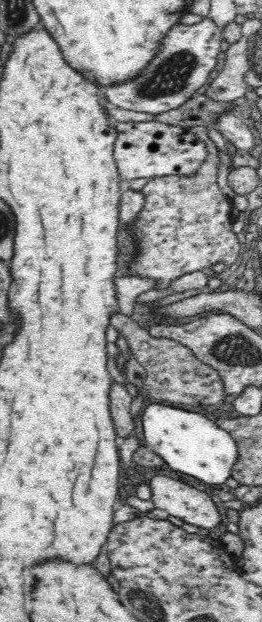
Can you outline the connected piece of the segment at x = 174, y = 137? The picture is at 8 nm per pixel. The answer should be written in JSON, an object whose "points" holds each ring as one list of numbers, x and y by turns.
{"points":[[159,121,123,122,115,129,119,134,114,146,114,161,119,180,150,178,167,175,193,175,207,158,207,147,189,134,187,129]]}

